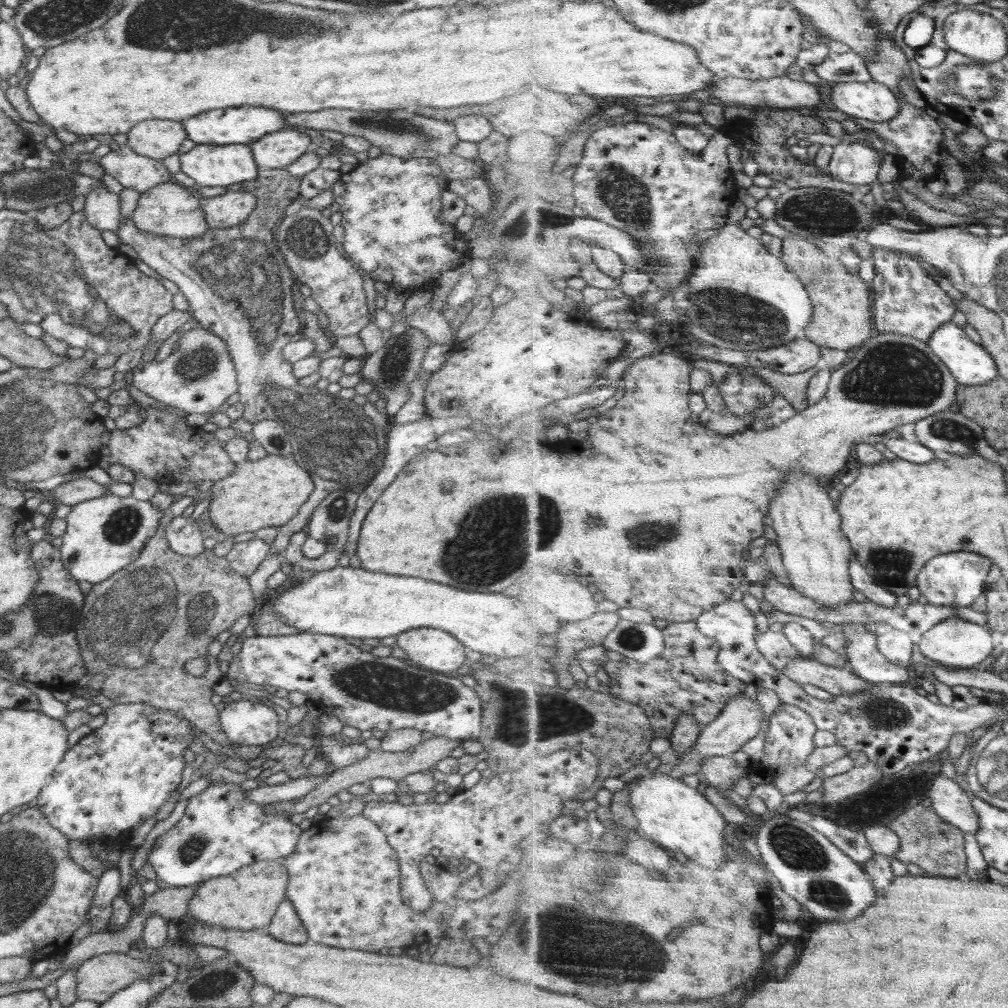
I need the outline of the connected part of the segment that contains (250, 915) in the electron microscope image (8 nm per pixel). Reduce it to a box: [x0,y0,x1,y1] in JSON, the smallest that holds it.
[188,860,288,931]

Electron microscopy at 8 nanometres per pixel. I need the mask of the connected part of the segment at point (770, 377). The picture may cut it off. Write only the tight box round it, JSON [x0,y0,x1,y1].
[745,363,824,410]

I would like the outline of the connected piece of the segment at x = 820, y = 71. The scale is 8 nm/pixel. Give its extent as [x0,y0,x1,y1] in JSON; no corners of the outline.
[815,50,875,85]

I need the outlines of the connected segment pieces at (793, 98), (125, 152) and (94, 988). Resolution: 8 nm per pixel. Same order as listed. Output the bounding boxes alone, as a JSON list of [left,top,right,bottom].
[[705,74,822,109],[99,145,173,193],[74,952,162,1005]]

